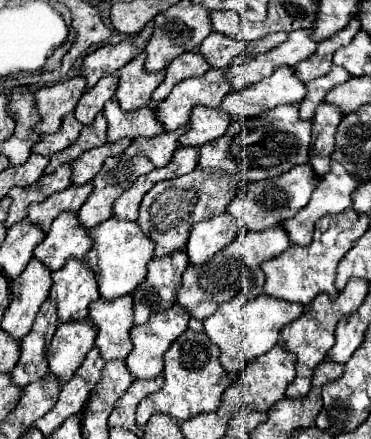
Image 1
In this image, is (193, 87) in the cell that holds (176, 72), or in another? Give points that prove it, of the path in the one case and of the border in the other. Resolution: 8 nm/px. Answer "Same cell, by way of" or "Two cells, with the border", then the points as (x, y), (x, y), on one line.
Two cells, with the border (154, 104), (165, 100), (176, 84), (188, 78), (203, 76), (211, 67)

